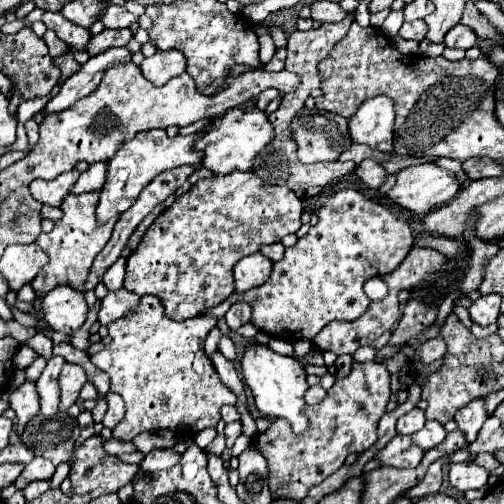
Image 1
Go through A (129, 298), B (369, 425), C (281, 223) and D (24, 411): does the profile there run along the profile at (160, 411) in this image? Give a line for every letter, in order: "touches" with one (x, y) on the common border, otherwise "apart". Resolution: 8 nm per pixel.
A: touches (125, 313)
B: apart
C: touches (165, 313)
D: apart

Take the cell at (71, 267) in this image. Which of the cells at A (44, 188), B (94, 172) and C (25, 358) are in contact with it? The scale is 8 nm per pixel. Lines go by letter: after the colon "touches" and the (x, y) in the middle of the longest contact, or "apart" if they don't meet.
A: touches (63, 199)
B: touches (84, 192)
C: apart

